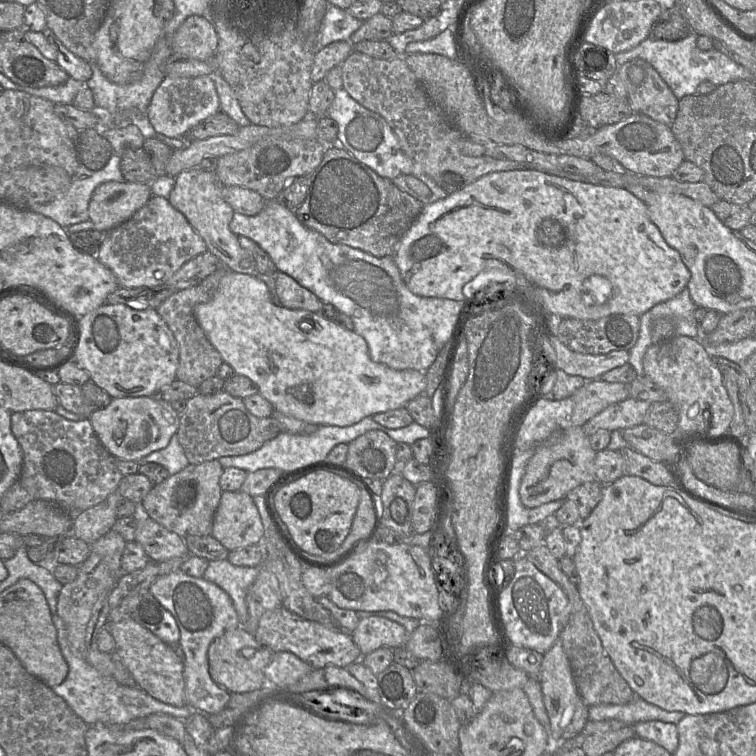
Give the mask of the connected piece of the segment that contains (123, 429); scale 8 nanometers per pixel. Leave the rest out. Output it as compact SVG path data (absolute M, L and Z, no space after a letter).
M159 396L121 397L113 398L107 407L94 411L89 419L101 444L112 456L139 462L169 444L178 430L180 414Z

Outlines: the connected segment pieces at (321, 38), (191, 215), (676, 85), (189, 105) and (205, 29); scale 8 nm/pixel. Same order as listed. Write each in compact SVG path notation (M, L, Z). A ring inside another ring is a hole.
M329 6L316 37L315 54L330 43L349 40L363 22L348 14L345 9Z
M193 168L183 171L175 177L174 187L167 200L174 209L178 210L186 217L189 224L204 240L207 249L218 258L222 266L236 273L253 276L264 282L269 290L272 302L275 305L281 305L276 294L274 277L261 272L253 255L241 247L238 236L229 228L234 210L223 199L221 194L222 187L214 172ZM243 259L250 262L249 268L242 268L240 266L240 262Z
M694 32L684 39L677 41L666 41L648 37L638 46L621 53L615 54L616 63L619 66L633 59L642 59L648 62L659 73L676 98L697 93L698 85L703 81L709 81L715 86L737 80L751 80L751 73L734 62L724 53L715 48L700 50L697 47L698 35Z
M165 76L152 95L146 117L156 133L170 138L183 138L193 127L219 111L219 97L211 76Z
M190 16L172 37L172 55L200 61L212 60L218 36L212 22L204 16Z

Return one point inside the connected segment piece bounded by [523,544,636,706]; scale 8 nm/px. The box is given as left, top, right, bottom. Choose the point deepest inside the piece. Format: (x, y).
(597, 680)

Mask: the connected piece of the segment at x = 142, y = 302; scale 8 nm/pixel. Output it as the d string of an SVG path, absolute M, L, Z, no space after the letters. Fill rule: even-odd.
M167 284L156 287L118 287L108 295L106 303L126 303L134 309L146 309L149 307L157 309L175 292L175 289Z

